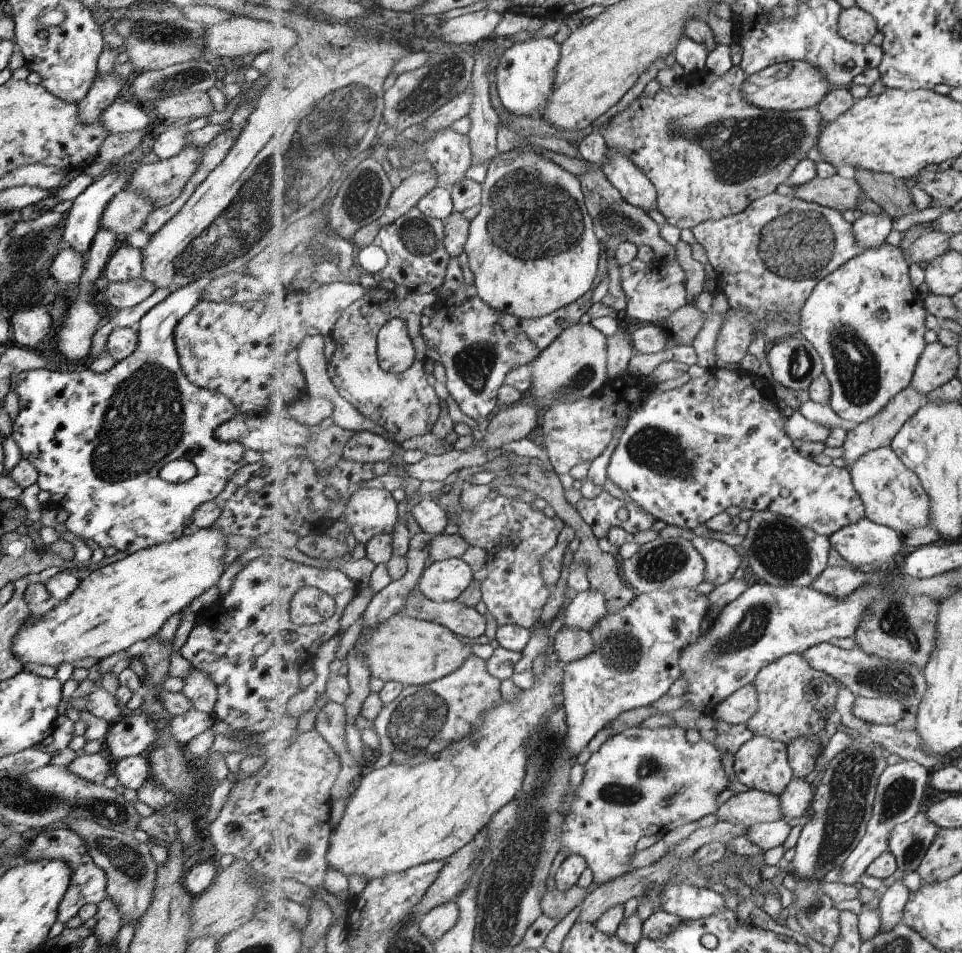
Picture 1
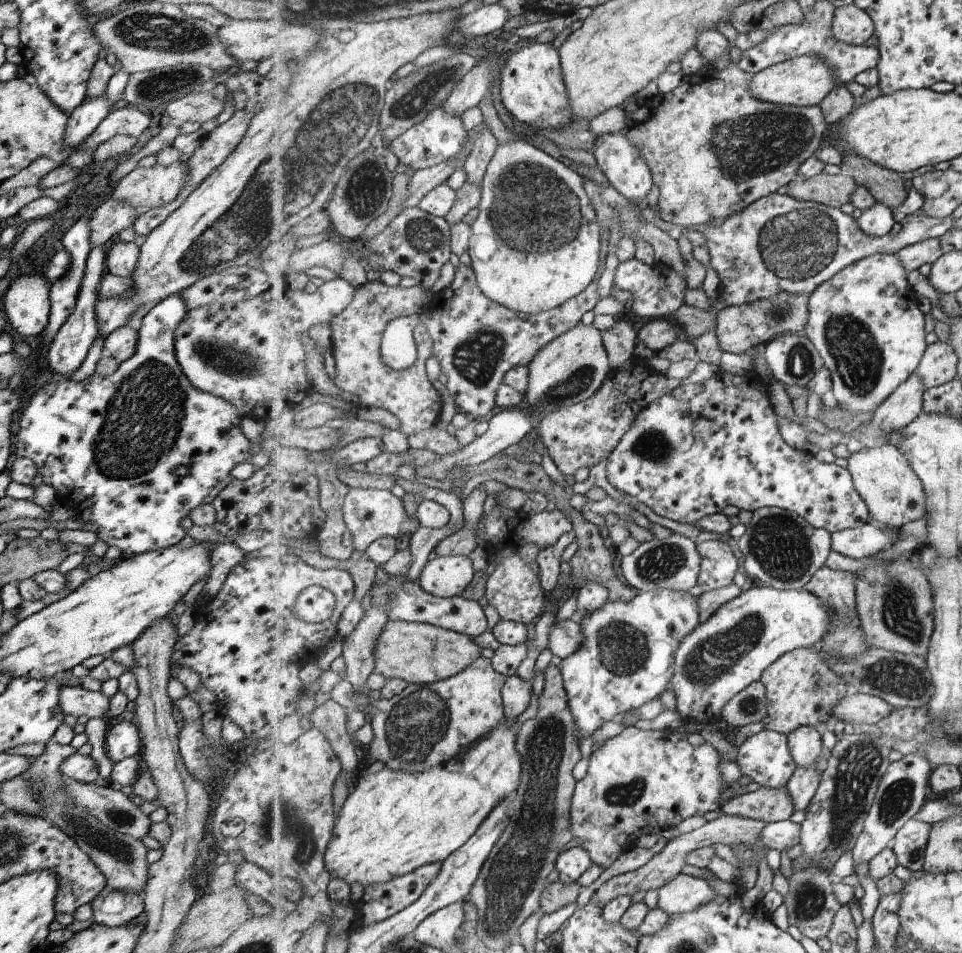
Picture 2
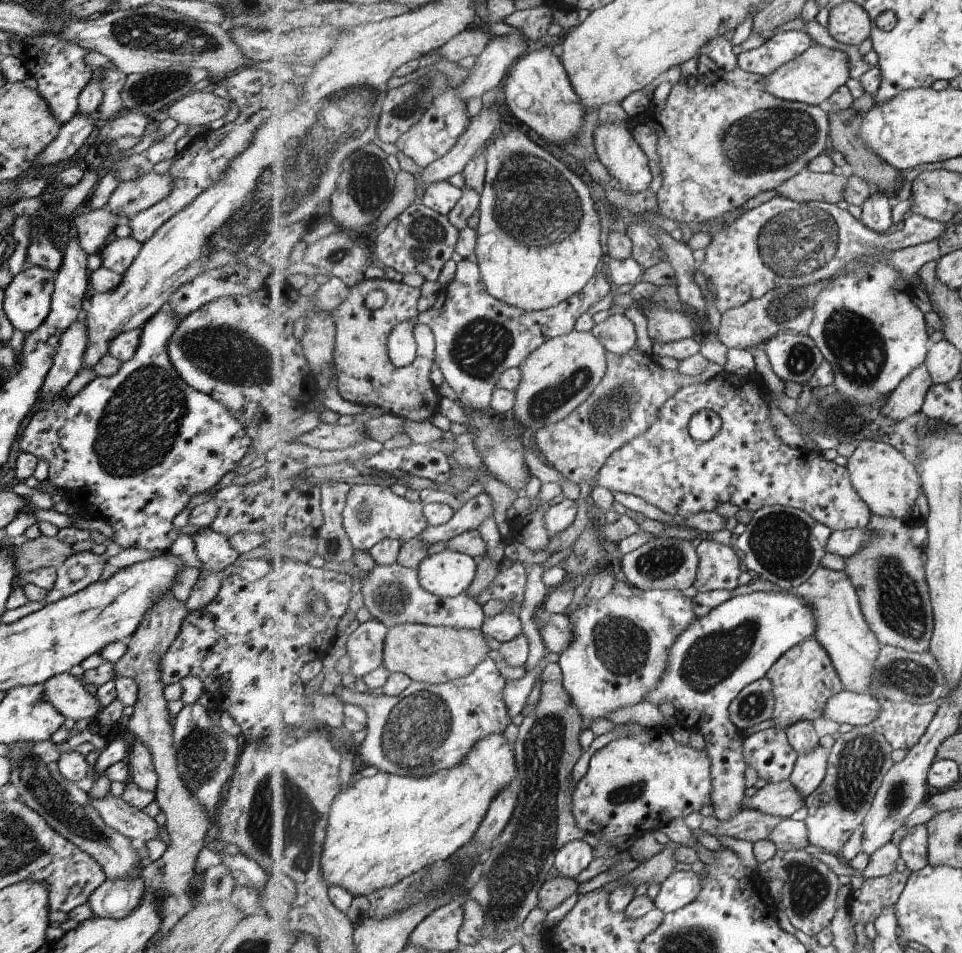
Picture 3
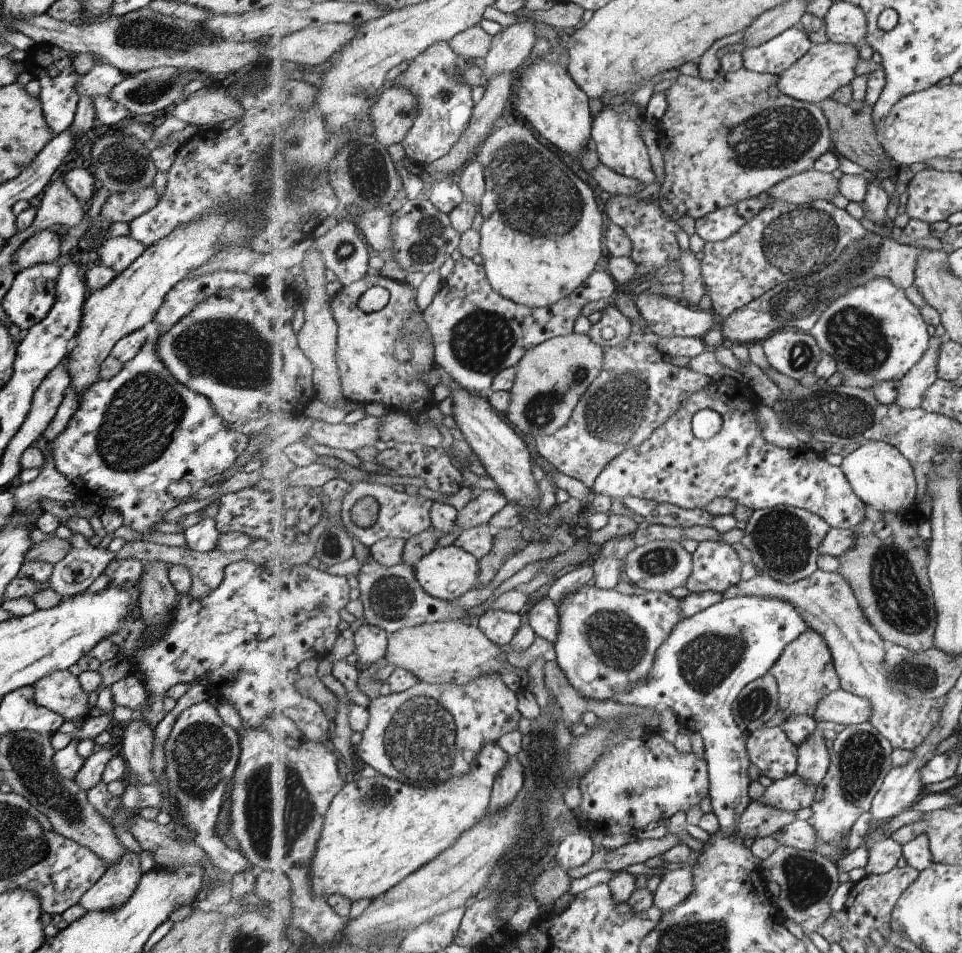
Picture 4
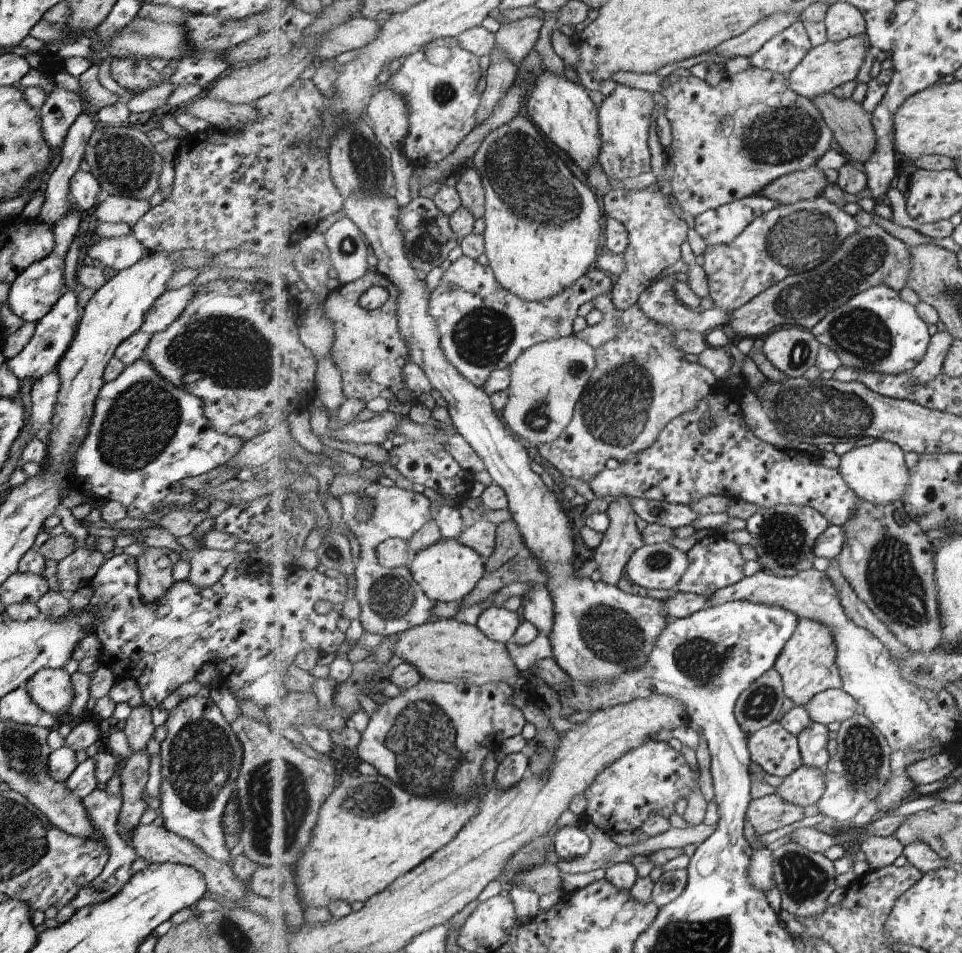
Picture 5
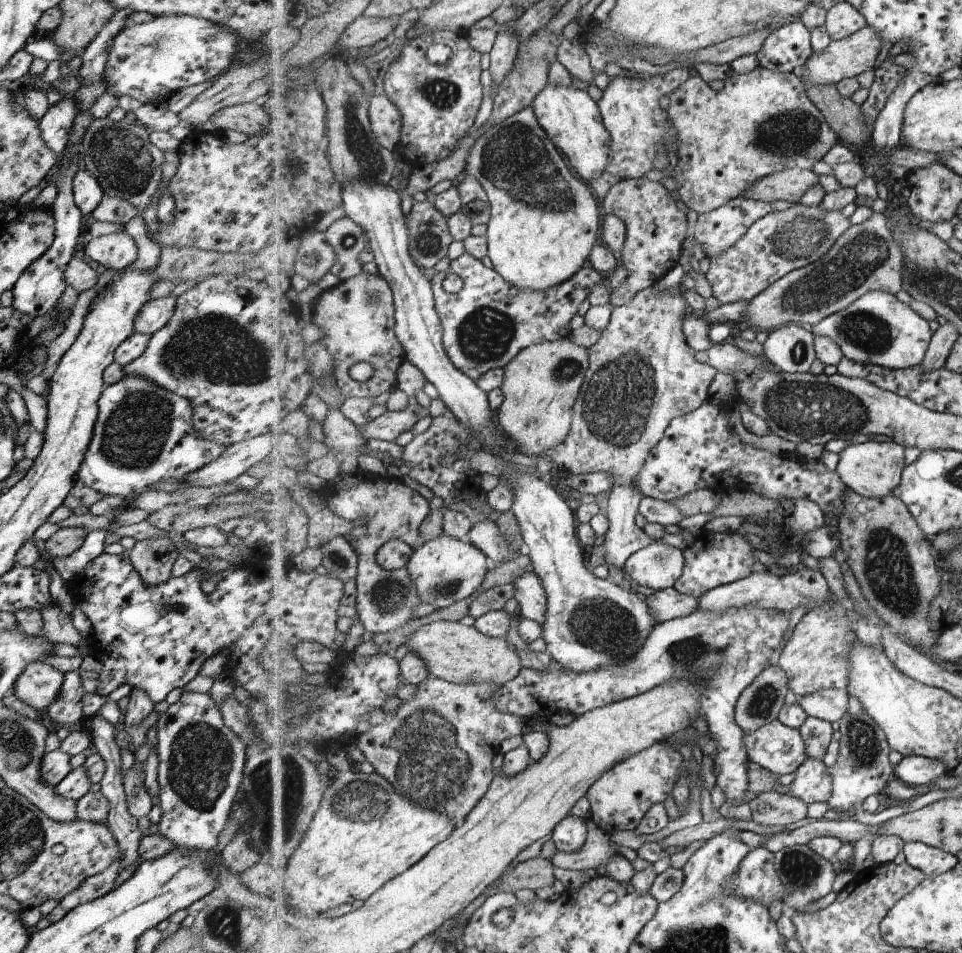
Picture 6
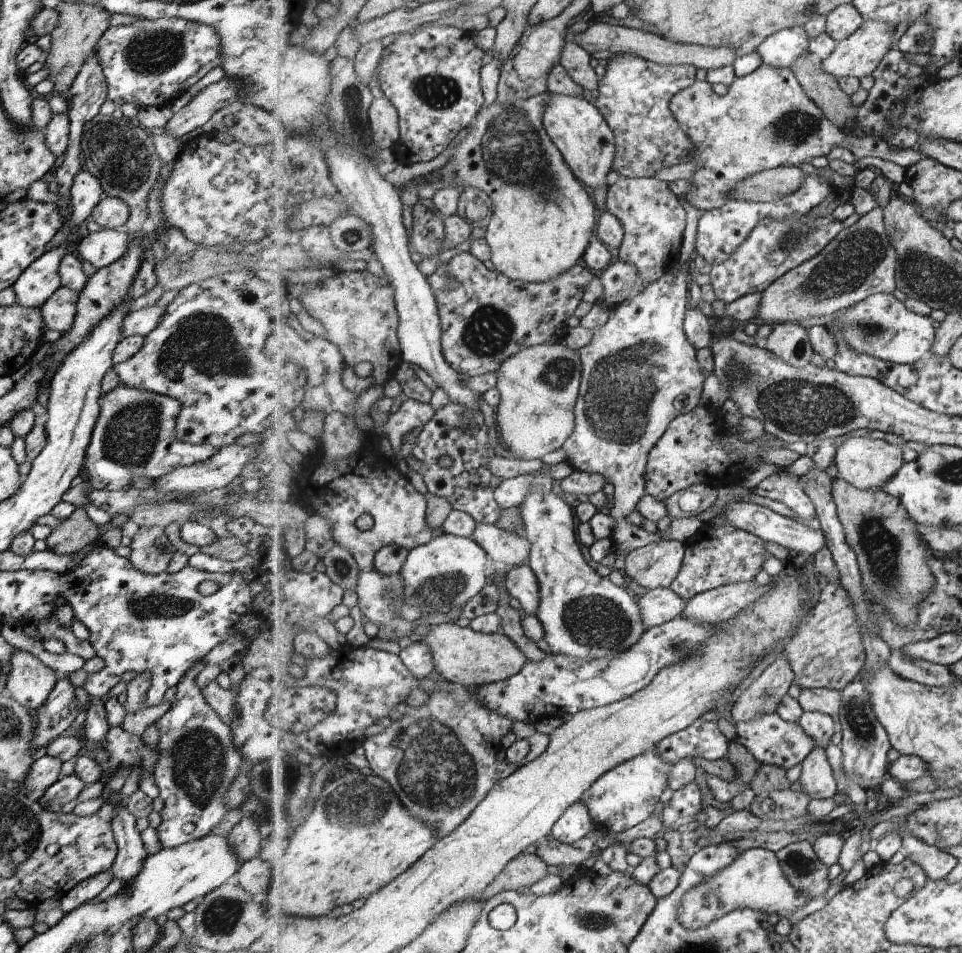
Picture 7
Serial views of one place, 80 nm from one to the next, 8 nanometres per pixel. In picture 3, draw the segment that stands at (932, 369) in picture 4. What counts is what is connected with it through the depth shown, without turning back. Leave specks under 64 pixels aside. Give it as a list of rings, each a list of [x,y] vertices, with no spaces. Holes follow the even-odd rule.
[[[925,364],[918,366],[891,393],[881,410],[898,421],[922,411],[928,390],[934,385],[933,377]]]

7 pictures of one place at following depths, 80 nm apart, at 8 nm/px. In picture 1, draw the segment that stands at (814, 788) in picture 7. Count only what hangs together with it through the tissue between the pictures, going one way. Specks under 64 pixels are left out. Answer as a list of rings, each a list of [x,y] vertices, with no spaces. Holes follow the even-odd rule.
[[[749,789],[722,804],[716,817],[717,821],[751,827],[758,823],[782,821],[783,810],[779,796]]]

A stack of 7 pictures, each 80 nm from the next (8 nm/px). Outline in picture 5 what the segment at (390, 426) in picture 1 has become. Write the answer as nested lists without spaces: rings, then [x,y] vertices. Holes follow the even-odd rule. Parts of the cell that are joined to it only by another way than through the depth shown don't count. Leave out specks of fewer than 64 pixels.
[[[369,271],[360,279],[332,290],[322,304],[323,312],[335,331],[332,360],[342,374],[344,390],[349,399],[368,401],[380,396],[389,401],[403,396],[407,402],[413,403],[403,382],[403,368],[412,358],[410,346],[400,333],[397,312],[399,293],[387,277],[377,271]],[[373,287],[386,288],[390,295],[381,308],[367,310],[360,300]]]

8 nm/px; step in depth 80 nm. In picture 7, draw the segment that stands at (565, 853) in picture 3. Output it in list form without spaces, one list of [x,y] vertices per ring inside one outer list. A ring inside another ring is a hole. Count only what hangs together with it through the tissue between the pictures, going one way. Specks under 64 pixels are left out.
[[[579,801],[572,804],[561,818],[558,818],[552,830],[552,836],[571,844],[589,836],[592,828],[594,828],[594,819],[588,806]]]

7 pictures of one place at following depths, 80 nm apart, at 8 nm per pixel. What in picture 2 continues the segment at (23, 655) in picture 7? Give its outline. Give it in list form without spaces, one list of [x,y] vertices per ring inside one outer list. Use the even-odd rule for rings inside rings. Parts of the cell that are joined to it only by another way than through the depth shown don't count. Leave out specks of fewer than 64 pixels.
[[[59,679],[59,709],[63,715],[71,715],[75,719],[78,716],[107,718],[107,708],[109,708],[109,698],[105,698],[100,691],[89,692],[83,690],[81,686],[71,686],[68,680]]]

